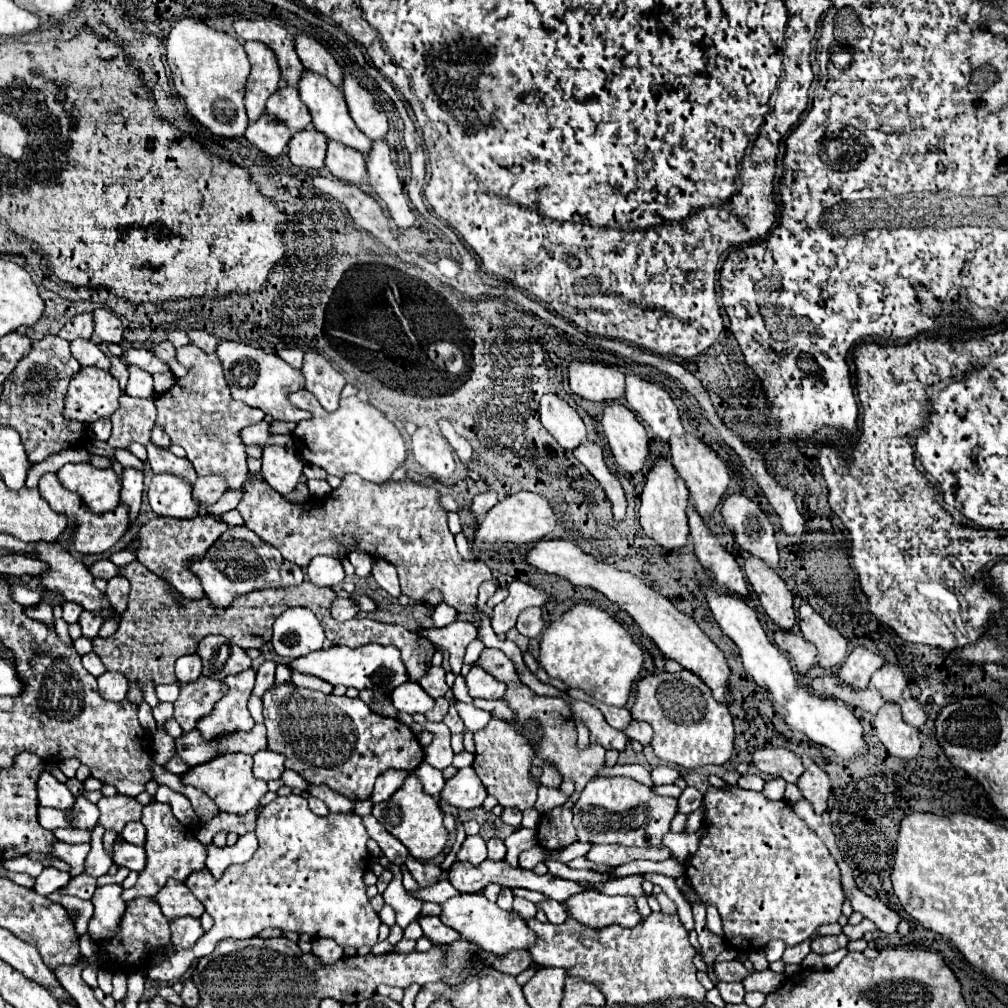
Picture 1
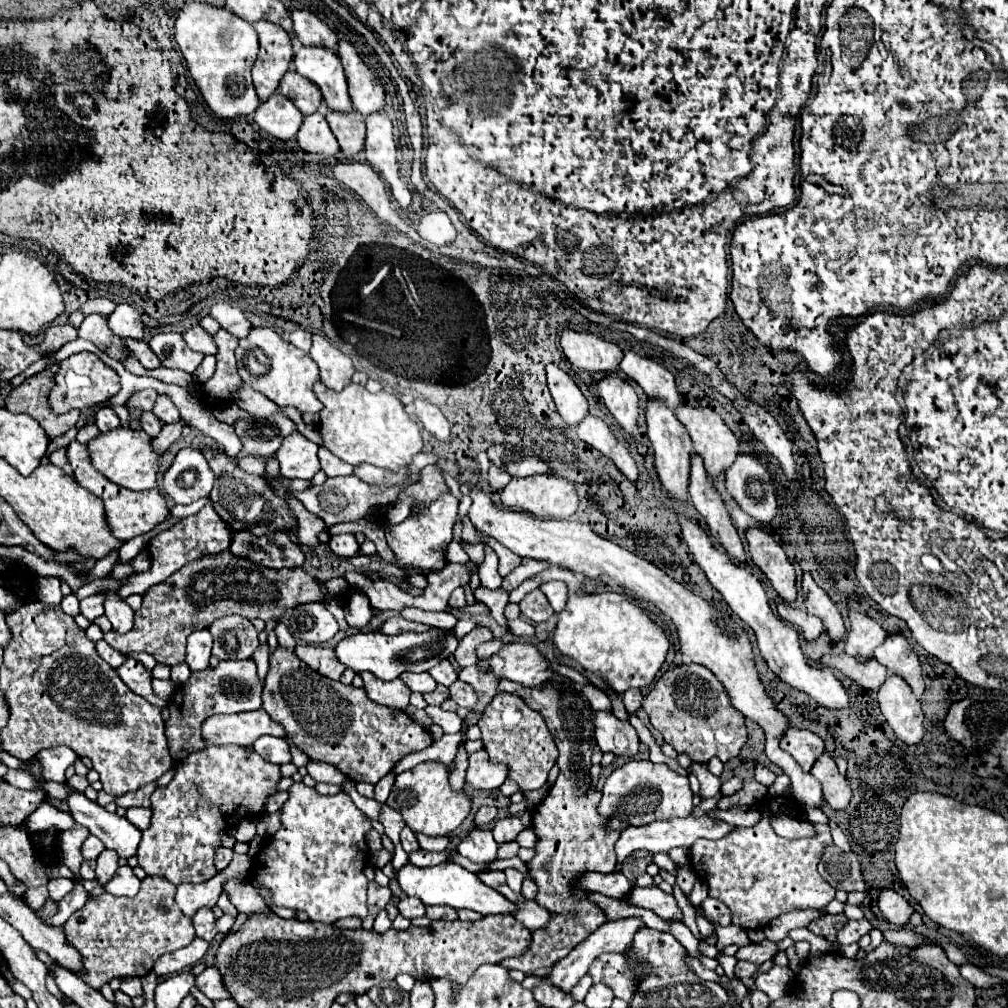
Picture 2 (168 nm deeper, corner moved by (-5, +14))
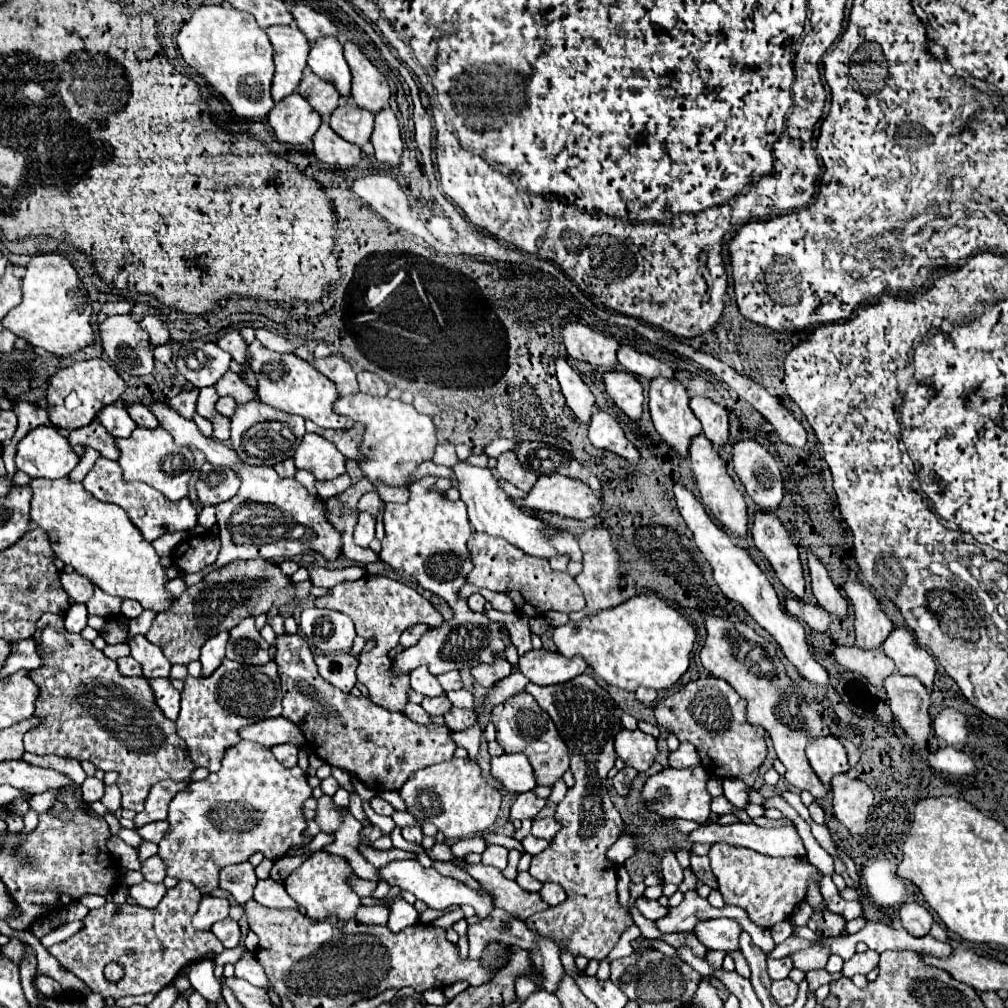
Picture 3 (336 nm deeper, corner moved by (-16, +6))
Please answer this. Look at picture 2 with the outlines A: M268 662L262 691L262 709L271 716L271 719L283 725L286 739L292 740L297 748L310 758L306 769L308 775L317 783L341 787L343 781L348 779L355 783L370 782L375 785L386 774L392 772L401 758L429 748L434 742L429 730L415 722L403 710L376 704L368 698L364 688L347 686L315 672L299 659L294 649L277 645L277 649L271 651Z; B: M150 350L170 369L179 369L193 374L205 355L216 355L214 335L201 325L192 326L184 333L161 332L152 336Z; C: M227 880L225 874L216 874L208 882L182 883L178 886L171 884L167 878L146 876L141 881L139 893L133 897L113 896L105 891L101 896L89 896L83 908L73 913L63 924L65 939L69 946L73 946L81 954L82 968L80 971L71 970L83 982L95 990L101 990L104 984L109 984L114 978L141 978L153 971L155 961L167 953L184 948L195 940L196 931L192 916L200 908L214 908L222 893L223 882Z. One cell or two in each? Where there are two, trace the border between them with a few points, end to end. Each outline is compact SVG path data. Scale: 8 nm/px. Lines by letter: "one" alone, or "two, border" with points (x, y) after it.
A: two, border (310, 760), (331, 763), (346, 778)
B: two, border (182, 333), (184, 340), (195, 351), (201, 351), (205, 354)
C: two, border (176, 886), (174, 902), (191, 918)

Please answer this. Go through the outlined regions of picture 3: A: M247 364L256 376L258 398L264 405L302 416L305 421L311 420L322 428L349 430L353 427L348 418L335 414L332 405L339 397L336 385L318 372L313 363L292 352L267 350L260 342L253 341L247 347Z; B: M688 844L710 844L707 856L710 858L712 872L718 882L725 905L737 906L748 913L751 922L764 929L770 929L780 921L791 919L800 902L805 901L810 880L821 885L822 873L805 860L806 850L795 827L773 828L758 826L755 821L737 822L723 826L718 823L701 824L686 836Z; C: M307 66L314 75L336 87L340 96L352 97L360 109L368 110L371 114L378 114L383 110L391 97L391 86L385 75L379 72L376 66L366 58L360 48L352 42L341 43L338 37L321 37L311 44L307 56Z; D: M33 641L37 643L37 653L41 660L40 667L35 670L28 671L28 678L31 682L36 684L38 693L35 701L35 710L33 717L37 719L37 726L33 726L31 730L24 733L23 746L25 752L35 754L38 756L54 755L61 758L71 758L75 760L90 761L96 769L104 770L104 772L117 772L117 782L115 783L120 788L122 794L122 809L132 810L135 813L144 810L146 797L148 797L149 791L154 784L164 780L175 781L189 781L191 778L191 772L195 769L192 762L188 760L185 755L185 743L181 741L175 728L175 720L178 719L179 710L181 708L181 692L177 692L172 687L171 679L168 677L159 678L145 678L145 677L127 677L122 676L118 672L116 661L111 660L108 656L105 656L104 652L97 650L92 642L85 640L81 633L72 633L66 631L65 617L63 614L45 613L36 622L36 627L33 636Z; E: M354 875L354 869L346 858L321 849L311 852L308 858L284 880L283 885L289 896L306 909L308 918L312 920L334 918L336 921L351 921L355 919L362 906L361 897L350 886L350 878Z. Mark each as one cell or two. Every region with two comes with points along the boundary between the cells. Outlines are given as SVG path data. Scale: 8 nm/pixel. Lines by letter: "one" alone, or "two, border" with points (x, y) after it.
A: one
B: two, border (711, 845), (720, 842), (748, 847), (768, 855), (795, 855), (803, 858)
C: two, border (343, 43), (342, 55), (350, 70), (351, 96)
D: two, border (145, 678), (159, 709), (169, 719), (174, 721)
E: one

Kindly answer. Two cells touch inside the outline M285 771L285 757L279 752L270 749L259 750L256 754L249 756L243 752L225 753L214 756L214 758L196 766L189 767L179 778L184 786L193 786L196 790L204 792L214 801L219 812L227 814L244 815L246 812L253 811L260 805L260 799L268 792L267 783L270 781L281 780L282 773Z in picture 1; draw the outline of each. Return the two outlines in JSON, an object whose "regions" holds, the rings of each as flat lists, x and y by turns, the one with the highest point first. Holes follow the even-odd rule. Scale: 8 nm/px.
{"regions":[[[270,749,259,750,253,758,253,776,256,779,270,781,281,780,285,771,285,757]],[[243,752,214,756,208,762,189,767,184,774,180,774,179,778,184,786,193,786,196,790,204,792,206,796,209,796,214,801,214,805,217,806,219,812,227,814,244,815,246,812,253,811,253,808,259,807,260,799,269,790,264,780,256,779,253,776,253,758,243,754]]]}

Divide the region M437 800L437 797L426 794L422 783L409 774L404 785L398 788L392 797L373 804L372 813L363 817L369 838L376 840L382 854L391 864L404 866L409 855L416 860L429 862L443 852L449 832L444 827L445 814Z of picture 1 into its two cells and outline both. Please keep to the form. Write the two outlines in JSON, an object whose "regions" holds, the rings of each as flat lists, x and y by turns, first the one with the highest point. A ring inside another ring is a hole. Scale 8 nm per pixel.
{"regions":[[[409,774,404,785,398,788,392,797,379,804,373,804,371,814,394,838,406,846,412,858,429,862,443,852,449,834,443,824,445,814,437,800,437,797,426,794,422,783]],[[371,813,363,817,363,822,369,838,376,840,382,854,388,858,391,864,395,864,398,867,404,866,405,860,409,856,406,846,400,840,394,838]]]}

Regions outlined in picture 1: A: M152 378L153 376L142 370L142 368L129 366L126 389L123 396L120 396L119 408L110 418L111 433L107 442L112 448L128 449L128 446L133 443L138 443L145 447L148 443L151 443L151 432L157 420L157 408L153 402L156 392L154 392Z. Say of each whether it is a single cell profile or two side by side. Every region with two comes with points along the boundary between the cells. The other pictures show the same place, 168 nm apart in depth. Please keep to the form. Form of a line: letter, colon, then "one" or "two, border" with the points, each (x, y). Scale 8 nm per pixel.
A: two, border (124, 393), (138, 396), (152, 399)

